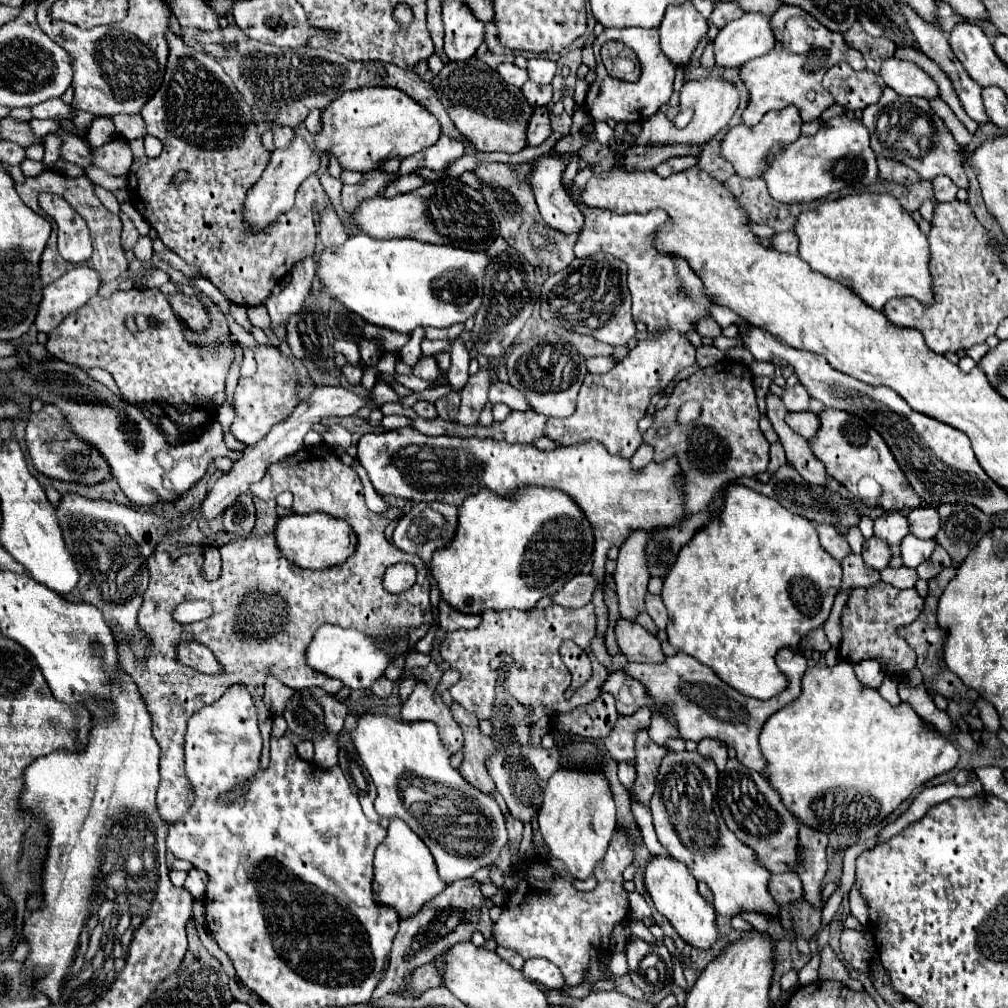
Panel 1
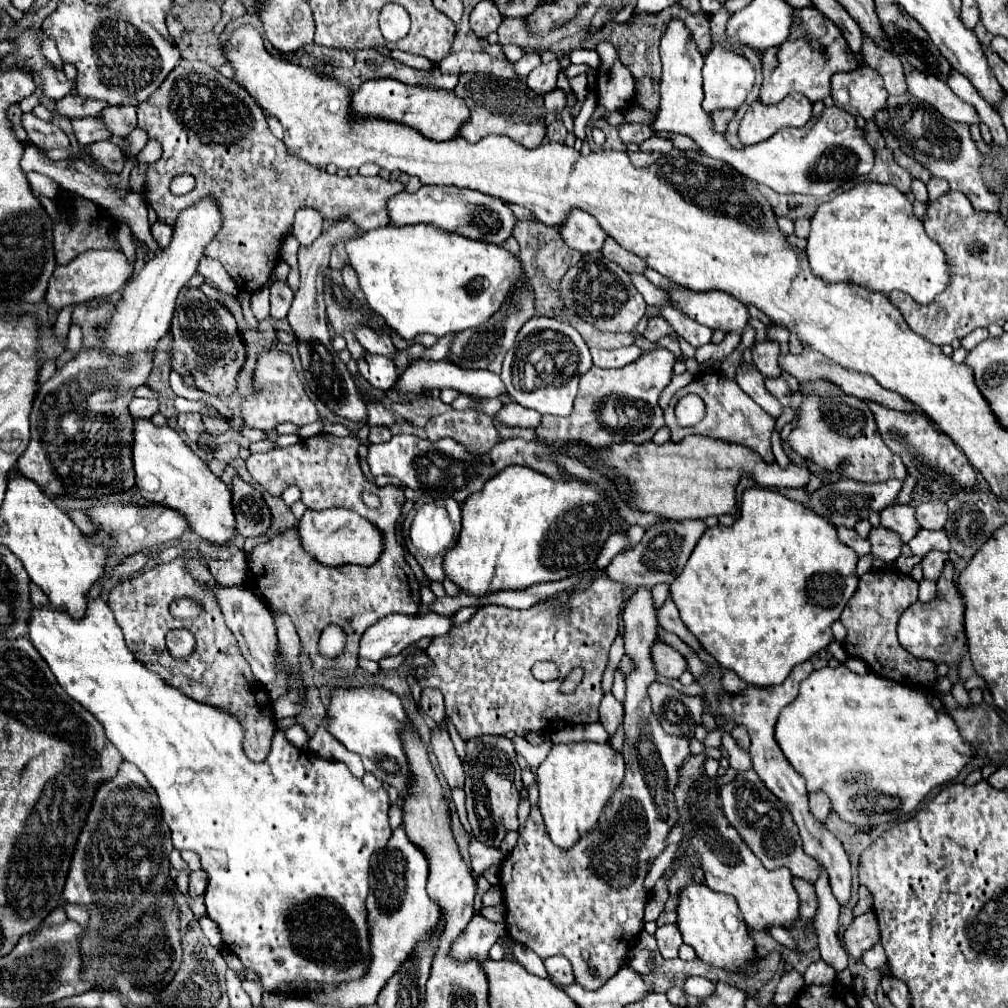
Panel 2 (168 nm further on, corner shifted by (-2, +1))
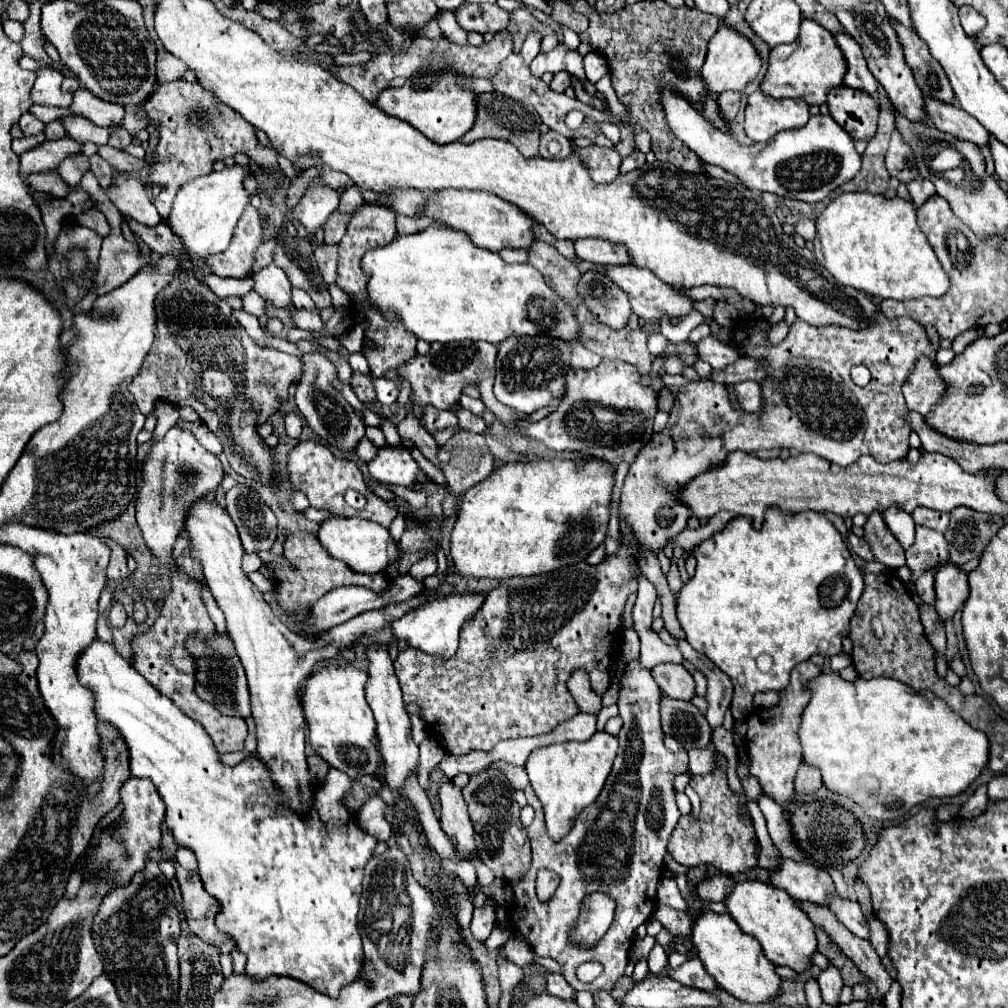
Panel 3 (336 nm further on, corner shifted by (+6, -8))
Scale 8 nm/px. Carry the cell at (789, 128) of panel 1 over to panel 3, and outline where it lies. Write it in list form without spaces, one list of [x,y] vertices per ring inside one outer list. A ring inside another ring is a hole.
[[[755,90],[747,102],[743,126],[751,142],[767,142],[781,130],[805,126],[807,120],[809,106],[805,100],[767,98],[761,90]]]

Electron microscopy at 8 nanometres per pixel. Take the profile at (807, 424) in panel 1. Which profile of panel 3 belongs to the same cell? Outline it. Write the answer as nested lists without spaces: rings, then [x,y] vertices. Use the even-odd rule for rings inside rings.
[[[713,336],[701,340],[697,344],[697,354],[703,362],[711,364],[713,370],[723,370],[725,366],[729,366],[731,362],[737,362],[741,356],[733,350],[733,346],[729,344],[721,344],[719,340],[715,340]]]

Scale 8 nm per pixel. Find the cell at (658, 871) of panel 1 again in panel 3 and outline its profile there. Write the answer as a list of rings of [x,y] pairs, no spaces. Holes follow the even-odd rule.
[[[715,912],[697,914],[691,926],[691,942],[705,970],[723,990],[727,990],[735,998],[749,1004],[759,1004],[773,998],[779,992],[779,976],[775,974],[773,964],[765,958],[759,942],[743,934],[729,914],[715,914]]]

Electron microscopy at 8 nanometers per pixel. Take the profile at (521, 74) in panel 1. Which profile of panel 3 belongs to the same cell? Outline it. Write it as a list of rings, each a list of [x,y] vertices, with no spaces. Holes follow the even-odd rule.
[[[537,32],[527,34],[525,44],[523,44],[523,48],[521,48],[521,58],[523,58],[523,62],[525,62],[527,66],[529,66],[529,64],[533,62],[533,58],[539,54],[539,46],[541,46],[541,34],[537,34]]]

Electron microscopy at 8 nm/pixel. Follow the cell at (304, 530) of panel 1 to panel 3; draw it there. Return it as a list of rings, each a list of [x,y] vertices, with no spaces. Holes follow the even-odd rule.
[[[331,516],[329,520],[325,520],[319,526],[317,538],[331,558],[345,562],[353,572],[359,572],[359,574],[383,572],[397,558],[397,546],[393,542],[389,530],[379,526],[377,522],[369,522],[369,520],[361,520],[361,518]]]

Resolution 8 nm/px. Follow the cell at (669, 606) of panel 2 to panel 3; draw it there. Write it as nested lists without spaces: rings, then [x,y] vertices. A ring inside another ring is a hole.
[[[675,638],[677,648],[681,650],[683,658],[691,662],[699,672],[707,678],[707,712],[705,718],[711,724],[711,728],[723,724],[723,716],[731,704],[733,698],[733,684],[727,674],[723,674],[709,658],[705,658],[701,652],[693,650],[691,644],[685,638]]]

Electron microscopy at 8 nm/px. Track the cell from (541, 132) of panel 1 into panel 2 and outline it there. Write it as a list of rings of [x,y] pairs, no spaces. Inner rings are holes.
[[[553,89],[551,93],[545,95],[545,107],[547,107],[547,125],[551,125],[559,113],[563,111],[563,107],[567,105],[567,95],[563,89]]]

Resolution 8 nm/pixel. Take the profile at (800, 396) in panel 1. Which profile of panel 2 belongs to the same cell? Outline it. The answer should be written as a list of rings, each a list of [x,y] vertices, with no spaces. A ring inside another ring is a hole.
[[[779,377],[779,379],[765,379],[765,389],[769,389],[769,393],[771,393],[775,399],[779,399],[779,403],[781,403],[783,407],[789,405],[789,401],[791,401],[791,391],[789,391],[789,385],[787,385],[787,381],[785,381],[783,377]]]

